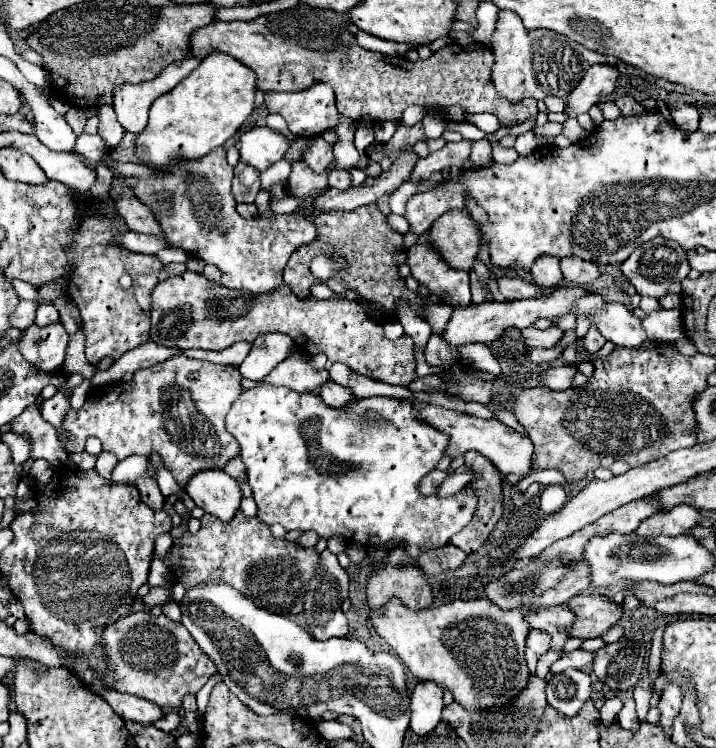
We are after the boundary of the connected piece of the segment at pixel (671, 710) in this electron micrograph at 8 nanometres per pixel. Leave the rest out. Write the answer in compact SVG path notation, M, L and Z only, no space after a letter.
M668 682L668 684L666 684L666 688L664 688L664 692L662 692L662 698L660 698L660 704L658 704L658 708L660 708L660 712L662 712L662 716L660 716L660 726L662 726L666 732L670 732L672 722L674 722L674 718L678 716L678 710L680 710L680 706L682 706L682 696L684 696L684 690L680 688L678 682Z

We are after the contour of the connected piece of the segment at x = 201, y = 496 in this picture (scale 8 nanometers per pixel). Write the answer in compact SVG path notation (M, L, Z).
M224 470L198 472L186 486L188 496L204 512L216 516L222 522L230 522L240 510L242 490L234 478Z

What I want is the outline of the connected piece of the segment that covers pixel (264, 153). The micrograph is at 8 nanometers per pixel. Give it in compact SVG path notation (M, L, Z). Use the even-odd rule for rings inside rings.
M254 126L240 136L240 162L264 172L284 158L288 140L268 126Z

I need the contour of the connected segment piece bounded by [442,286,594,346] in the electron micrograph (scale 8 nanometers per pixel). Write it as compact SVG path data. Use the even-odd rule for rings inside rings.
M558 286L552 294L542 296L542 298L514 300L514 302L504 302L504 304L502 302L482 302L478 306L470 304L468 308L454 308L450 324L442 332L442 340L448 342L450 346L462 346L462 344L470 344L470 342L492 344L494 340L498 340L502 336L502 332L508 326L518 326L522 330L522 328L534 324L538 318L548 318L550 322L556 322L556 318L570 312L570 304L574 304L574 300L578 300L582 296L588 296L588 294L594 294L594 292L584 290L584 288Z

